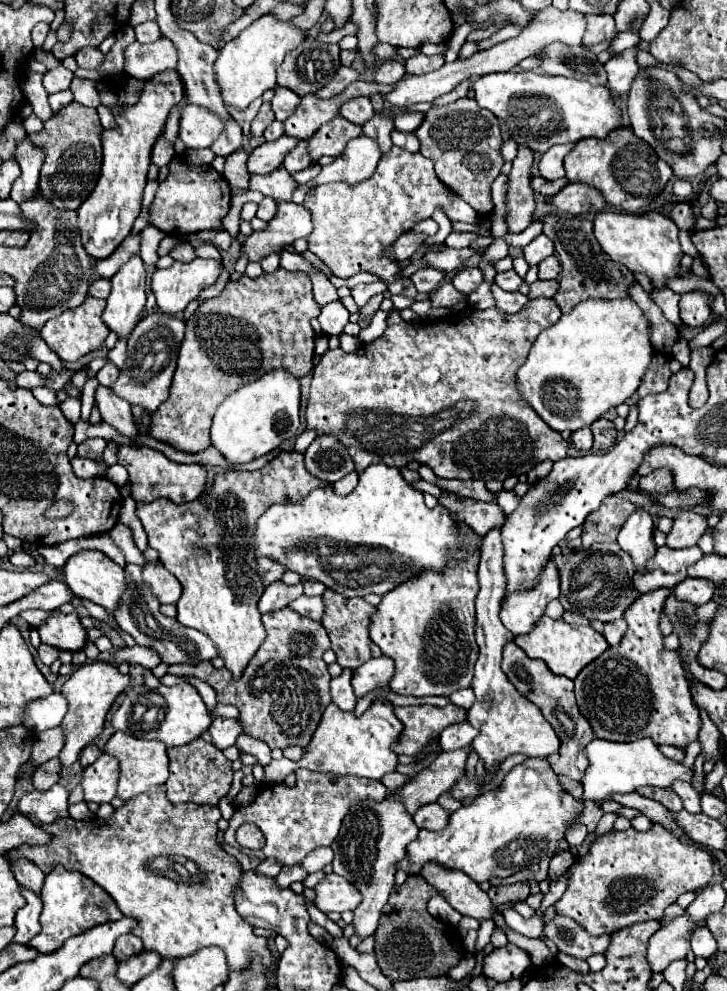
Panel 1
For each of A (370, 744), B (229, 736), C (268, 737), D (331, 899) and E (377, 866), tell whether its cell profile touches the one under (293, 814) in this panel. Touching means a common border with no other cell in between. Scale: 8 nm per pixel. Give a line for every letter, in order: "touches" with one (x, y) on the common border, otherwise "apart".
A: touches (337, 774)
B: apart
C: apart
D: apart
E: touches (349, 810)

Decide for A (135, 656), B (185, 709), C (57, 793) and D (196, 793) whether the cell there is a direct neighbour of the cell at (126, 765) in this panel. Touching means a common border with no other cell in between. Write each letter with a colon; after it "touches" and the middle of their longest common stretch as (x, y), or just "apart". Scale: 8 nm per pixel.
A: apart
B: touches (142, 738)
C: apart
D: touches (168, 765)

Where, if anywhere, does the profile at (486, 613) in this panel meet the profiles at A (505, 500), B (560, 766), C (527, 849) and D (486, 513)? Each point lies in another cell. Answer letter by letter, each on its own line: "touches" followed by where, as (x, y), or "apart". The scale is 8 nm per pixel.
A: apart
B: touches (529, 699)
C: touches (537, 758)
D: touches (490, 530)

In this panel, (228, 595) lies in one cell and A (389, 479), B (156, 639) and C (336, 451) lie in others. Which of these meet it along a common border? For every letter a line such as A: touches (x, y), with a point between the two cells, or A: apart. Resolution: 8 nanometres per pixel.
A: touches (271, 506)
B: touches (201, 632)
C: touches (310, 472)

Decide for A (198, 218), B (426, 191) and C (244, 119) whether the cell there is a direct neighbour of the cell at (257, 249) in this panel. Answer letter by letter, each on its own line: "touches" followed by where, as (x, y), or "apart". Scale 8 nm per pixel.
A: apart
B: touches (311, 218)
C: apart

